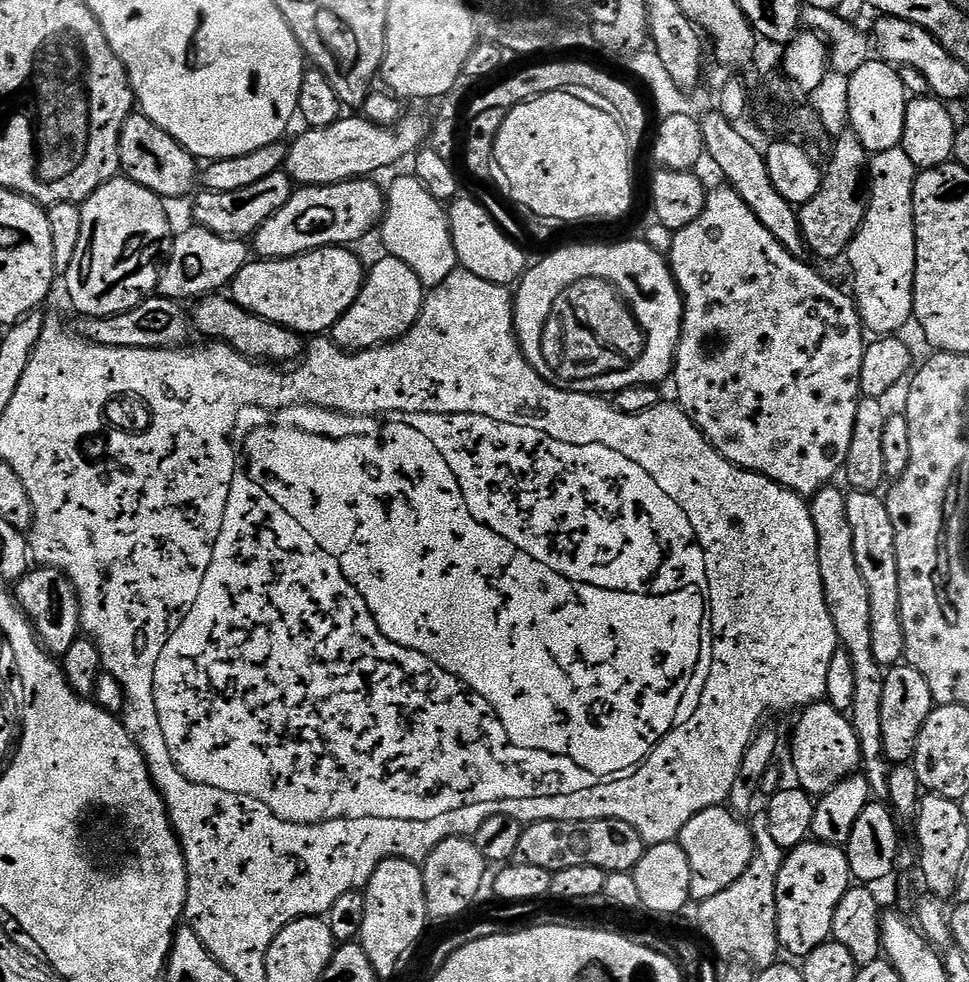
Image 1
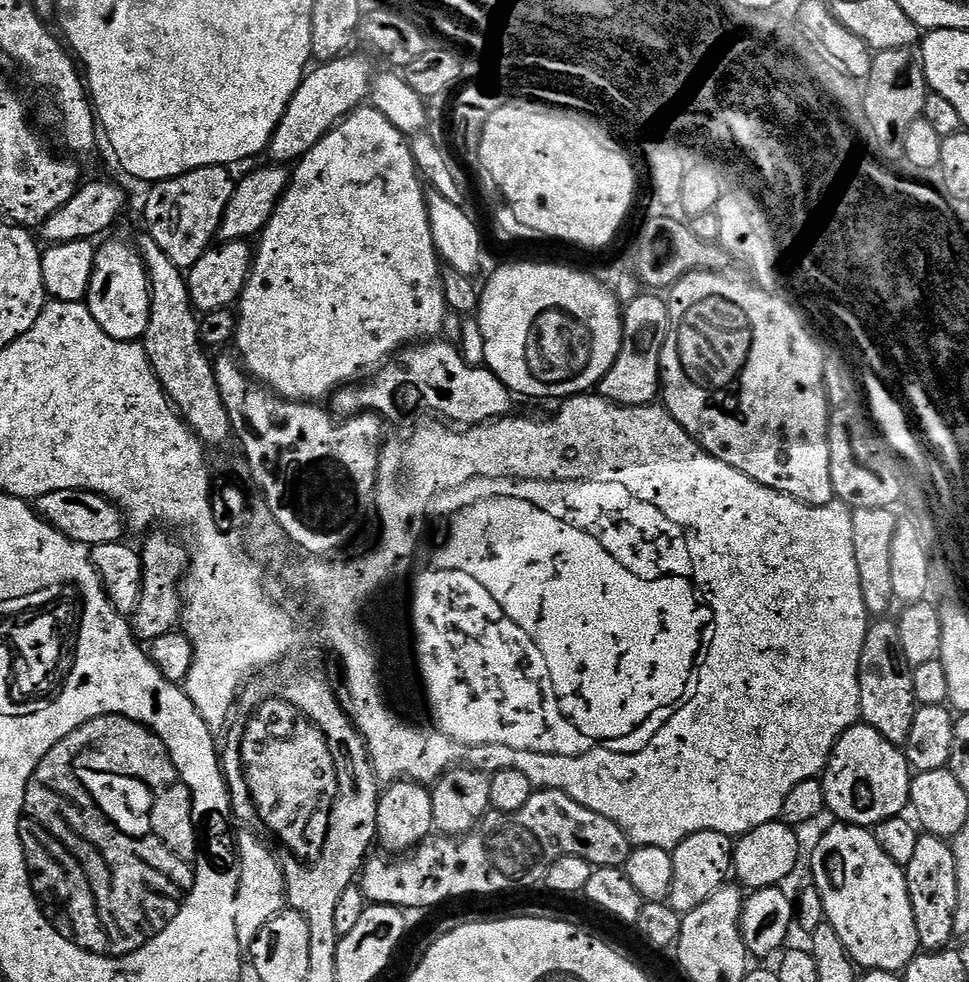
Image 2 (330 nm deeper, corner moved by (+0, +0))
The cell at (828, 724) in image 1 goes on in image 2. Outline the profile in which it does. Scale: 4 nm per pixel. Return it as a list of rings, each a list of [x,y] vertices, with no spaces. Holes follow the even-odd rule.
[[[858,722],[846,730],[828,755],[828,767],[822,773],[824,803],[837,821],[859,824],[871,829],[886,818],[901,815],[910,804],[912,777],[907,756],[897,745],[886,742],[878,730]]]

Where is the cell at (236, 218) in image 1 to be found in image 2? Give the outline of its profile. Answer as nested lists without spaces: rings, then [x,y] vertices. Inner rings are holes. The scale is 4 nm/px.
[[[215,164],[209,168],[195,168],[181,176],[153,183],[149,187],[152,189],[149,190],[148,201],[144,204],[144,220],[148,223],[147,235],[152,236],[158,246],[162,246],[166,258],[170,258],[170,262],[174,262],[174,266],[181,270],[192,268],[194,262],[198,262],[198,258],[202,258],[202,254],[213,247],[217,239],[226,206],[230,206],[230,198],[236,189],[236,180],[228,172],[231,171],[227,167]]]

